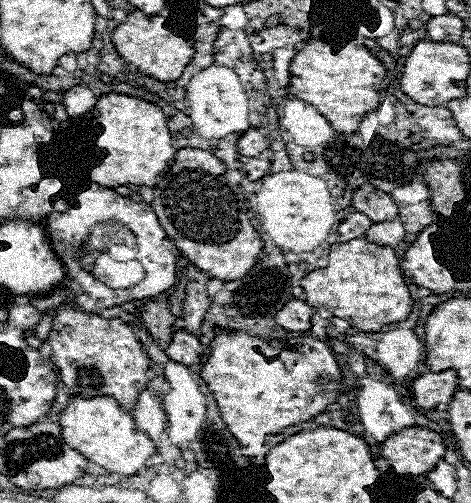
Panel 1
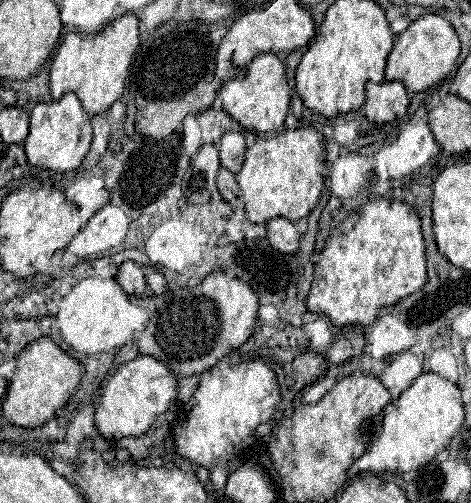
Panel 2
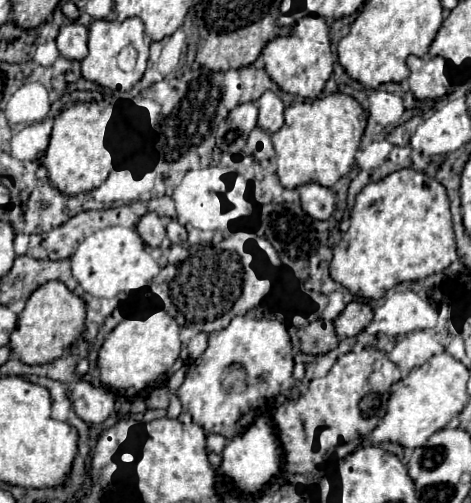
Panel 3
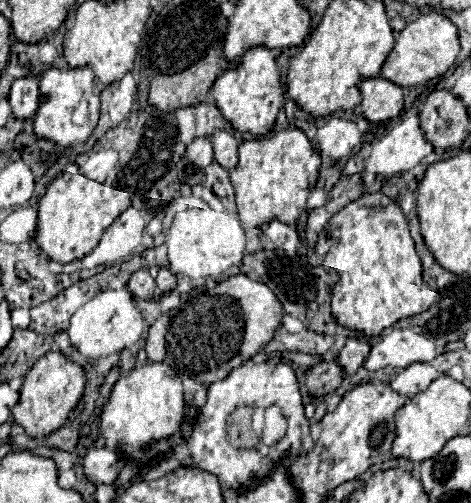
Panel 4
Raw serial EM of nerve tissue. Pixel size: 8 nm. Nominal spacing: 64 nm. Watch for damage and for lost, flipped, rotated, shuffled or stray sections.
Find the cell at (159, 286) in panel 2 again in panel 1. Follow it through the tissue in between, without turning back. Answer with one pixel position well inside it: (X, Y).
(255, 169)

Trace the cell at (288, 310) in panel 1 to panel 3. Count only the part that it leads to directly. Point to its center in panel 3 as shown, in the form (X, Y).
(320, 202)

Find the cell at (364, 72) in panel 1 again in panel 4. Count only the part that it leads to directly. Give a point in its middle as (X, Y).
(75, 213)

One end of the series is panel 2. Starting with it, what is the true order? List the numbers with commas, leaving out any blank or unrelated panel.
2, 3, 4, 1

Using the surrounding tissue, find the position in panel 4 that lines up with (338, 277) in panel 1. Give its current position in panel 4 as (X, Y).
(268, 200)

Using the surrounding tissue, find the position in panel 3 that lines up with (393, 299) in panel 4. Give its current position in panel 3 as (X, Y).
(399, 260)

